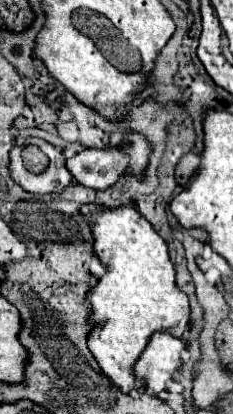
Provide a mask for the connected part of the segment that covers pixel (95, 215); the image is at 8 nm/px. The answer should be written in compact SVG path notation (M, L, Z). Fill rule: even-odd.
M84 205L82 213L90 219L94 251L106 267L98 285L88 293L94 309L94 331L90 333L88 347L102 371L122 393L146 389L144 381L134 373L134 363L144 353L154 331L182 337L190 329L188 295L176 287L176 271L164 239L136 207L104 209L100 205Z

